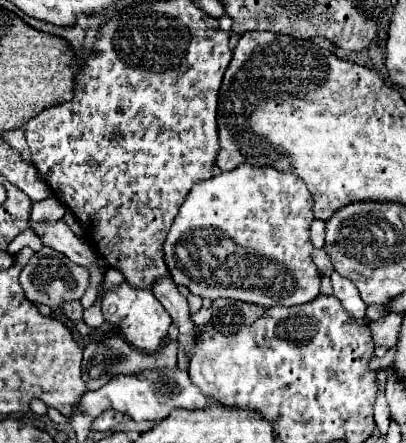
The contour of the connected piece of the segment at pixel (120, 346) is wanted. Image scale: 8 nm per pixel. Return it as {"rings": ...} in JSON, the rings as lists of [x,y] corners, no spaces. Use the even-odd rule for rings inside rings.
{"rings":[[[108,333],[108,335],[96,337],[92,343],[88,343],[84,347],[82,379],[84,379],[88,389],[100,389],[114,375],[138,375],[138,373],[144,373],[144,371],[150,371],[150,369],[156,369],[156,367],[174,367],[176,365],[176,351],[178,351],[176,343],[166,343],[160,351],[148,355],[148,353],[142,353],[136,347],[128,345],[120,337],[120,333]]]}

